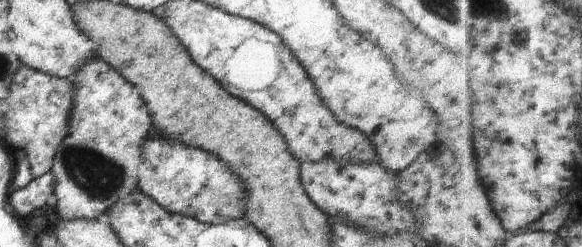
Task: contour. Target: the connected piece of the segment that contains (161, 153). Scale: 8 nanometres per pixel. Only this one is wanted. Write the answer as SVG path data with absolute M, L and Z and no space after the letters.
M156 129L142 143L142 163L138 165L137 185L150 199L173 214L218 225L244 217L248 192L245 183L224 162L208 151L170 143Z

